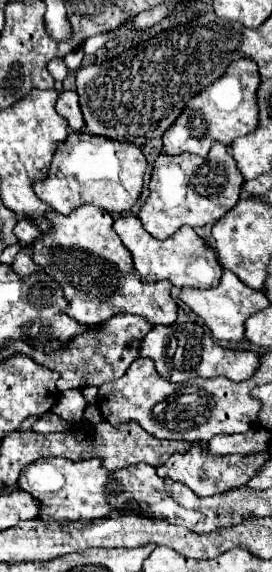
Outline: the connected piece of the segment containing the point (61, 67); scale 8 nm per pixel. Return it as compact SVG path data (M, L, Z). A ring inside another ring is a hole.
M54 59L52 63L48 63L46 69L50 71L50 75L52 75L56 81L62 81L62 79L66 77L66 73L68 73L68 69L66 69L66 65L64 65L62 59Z

